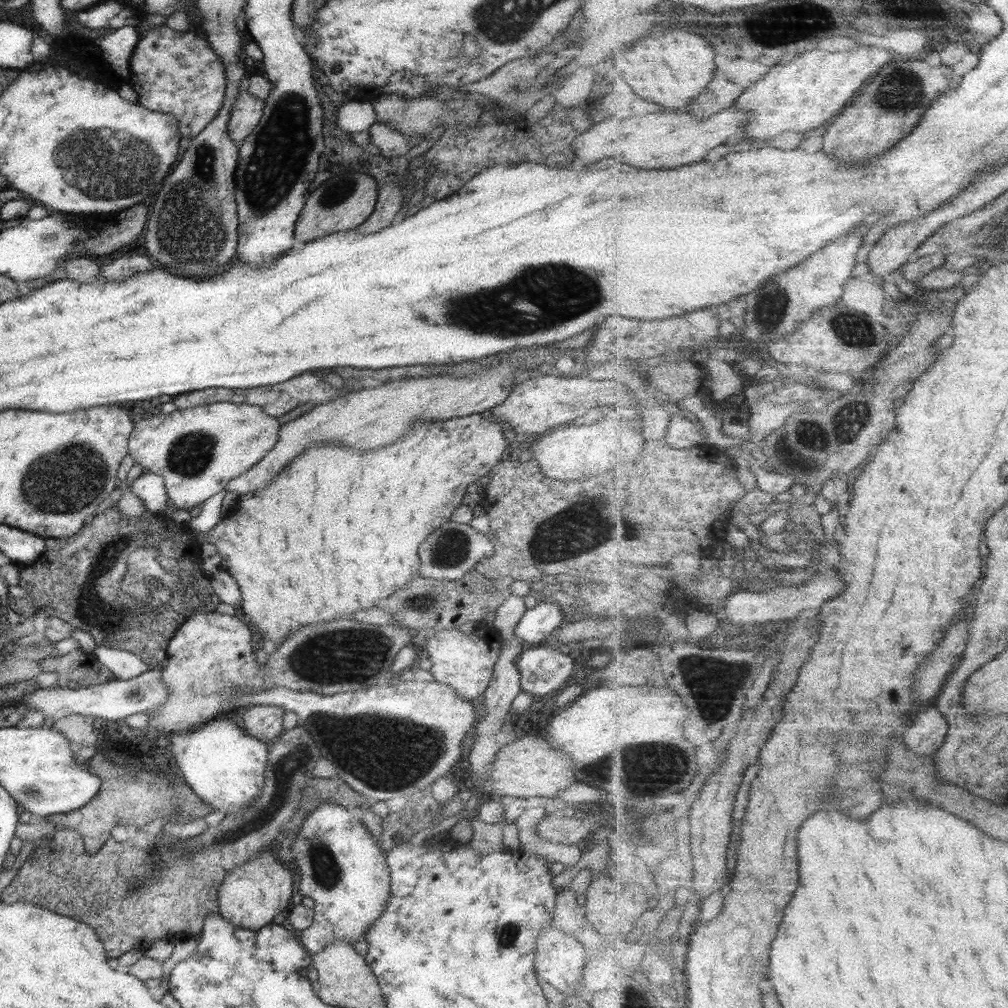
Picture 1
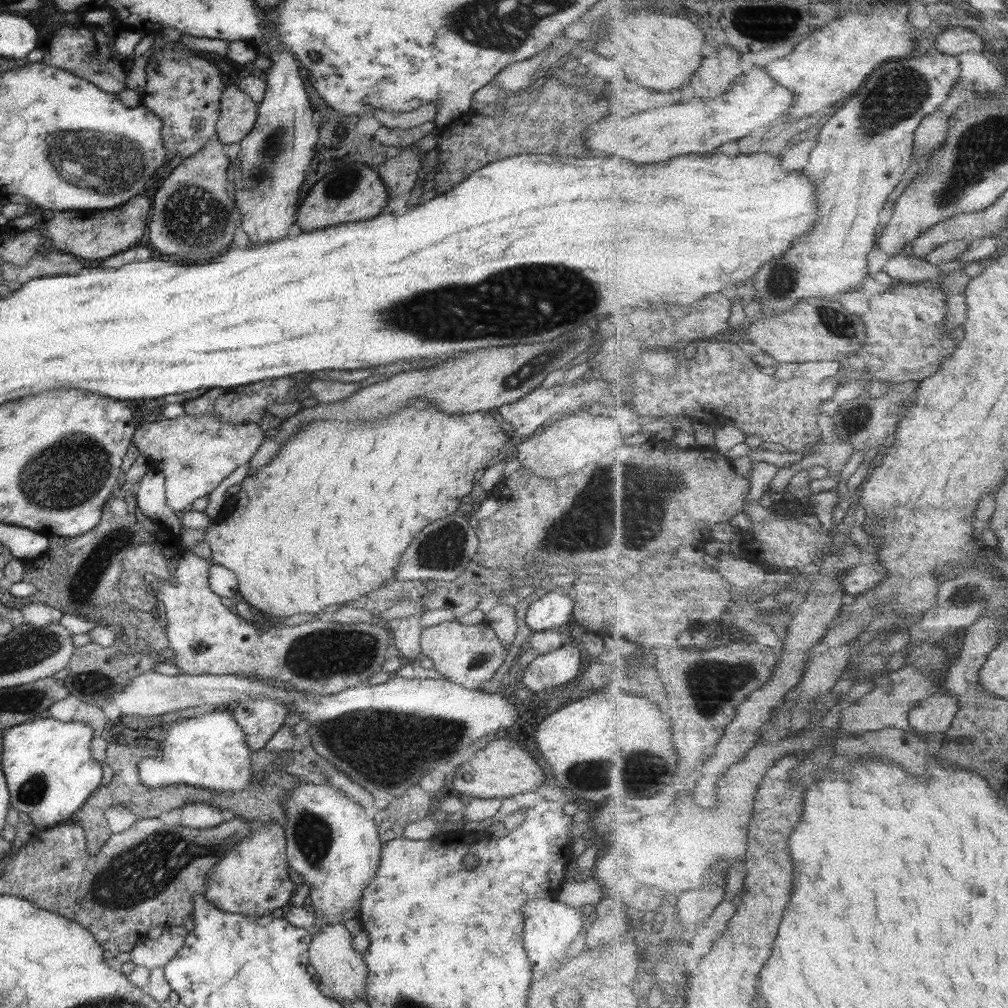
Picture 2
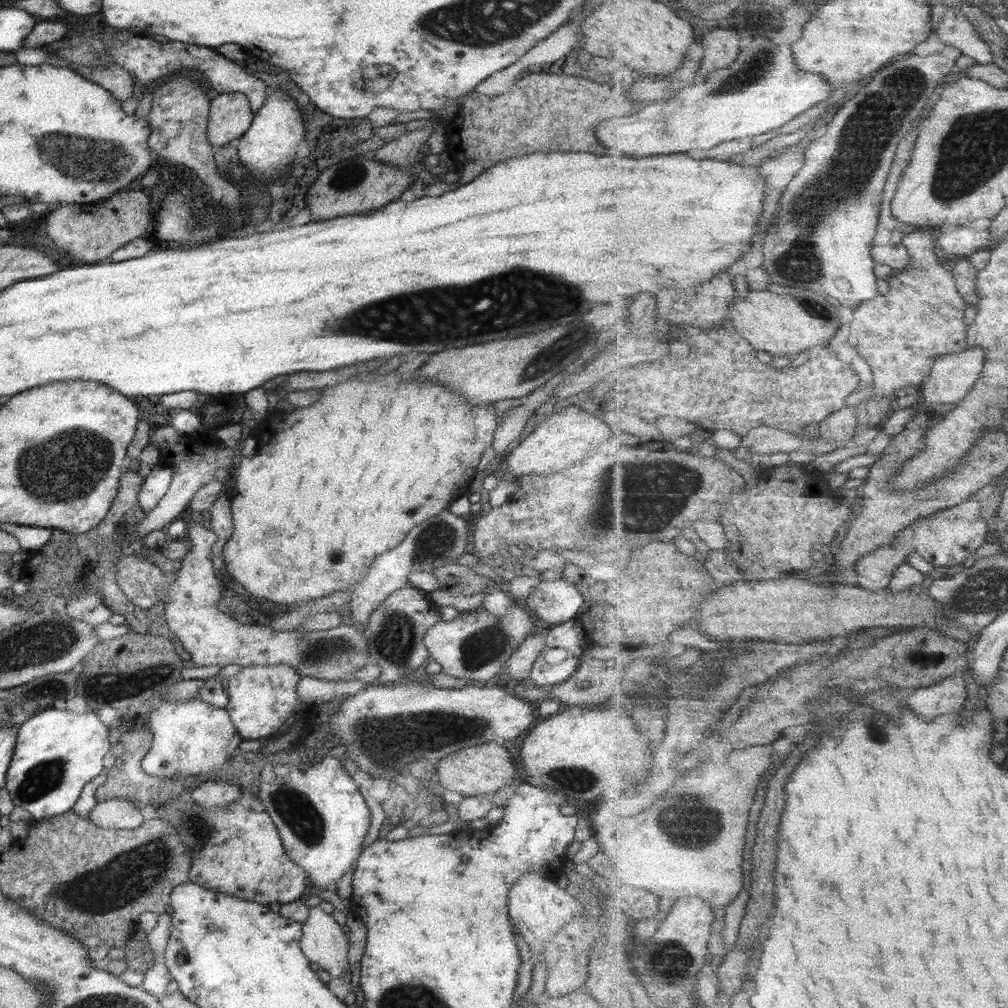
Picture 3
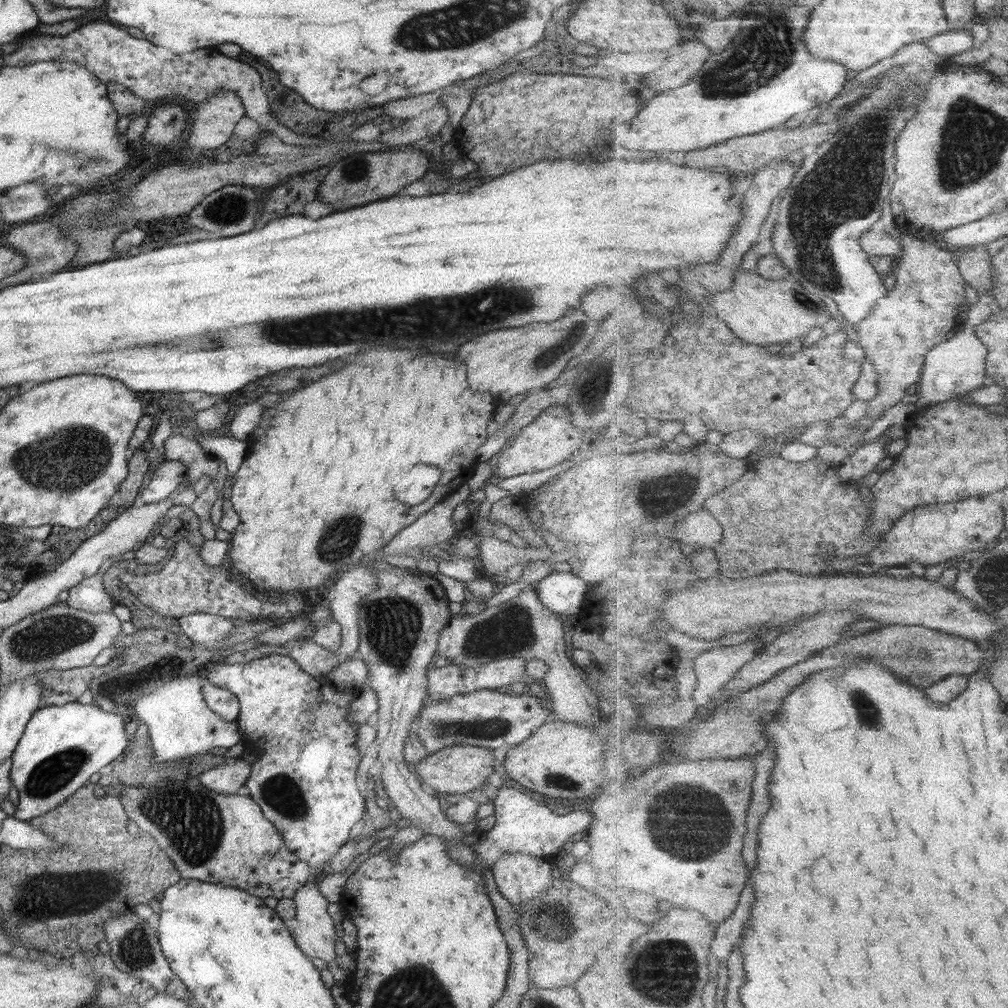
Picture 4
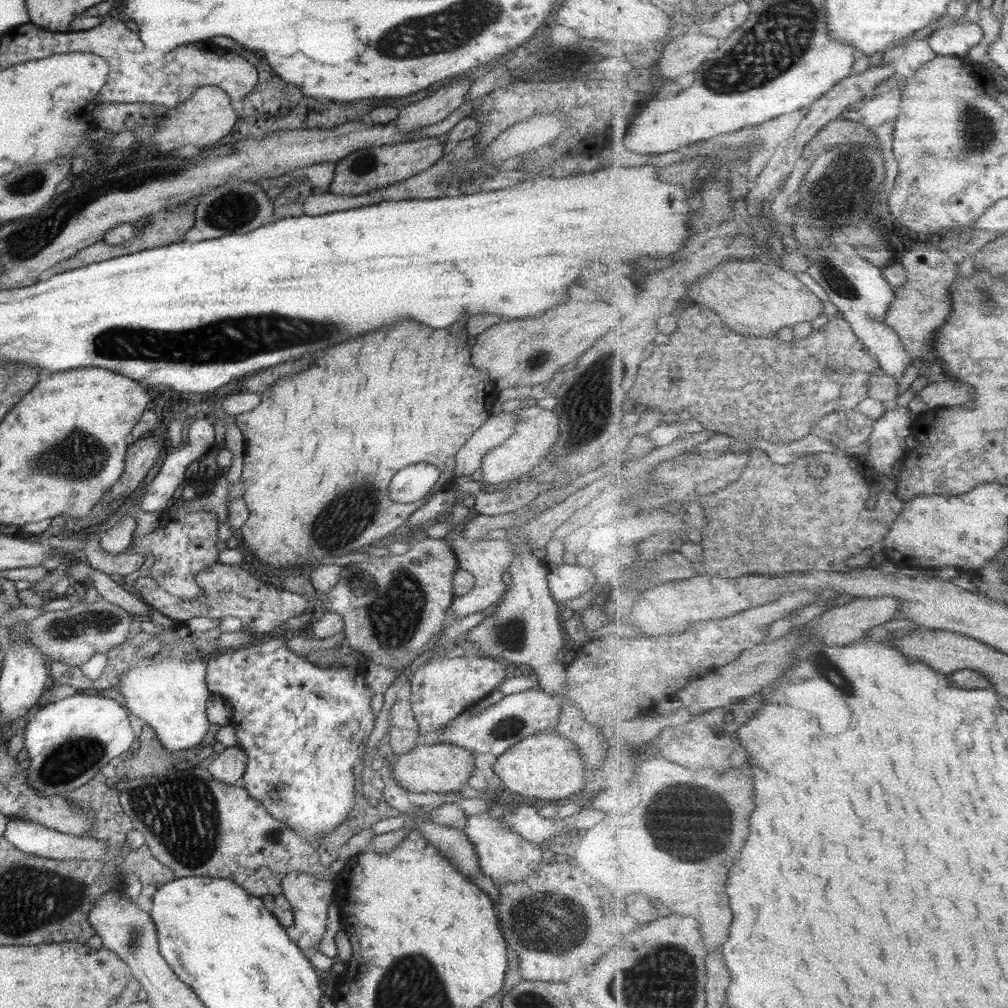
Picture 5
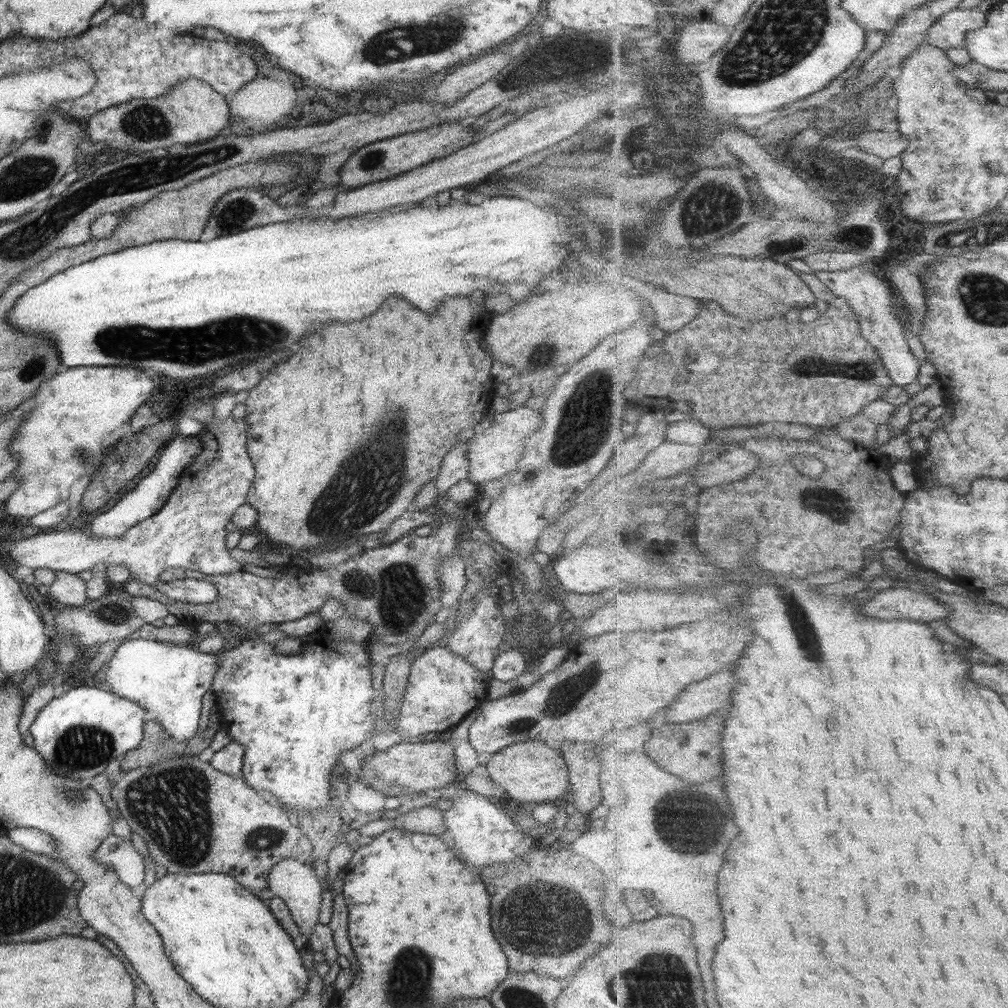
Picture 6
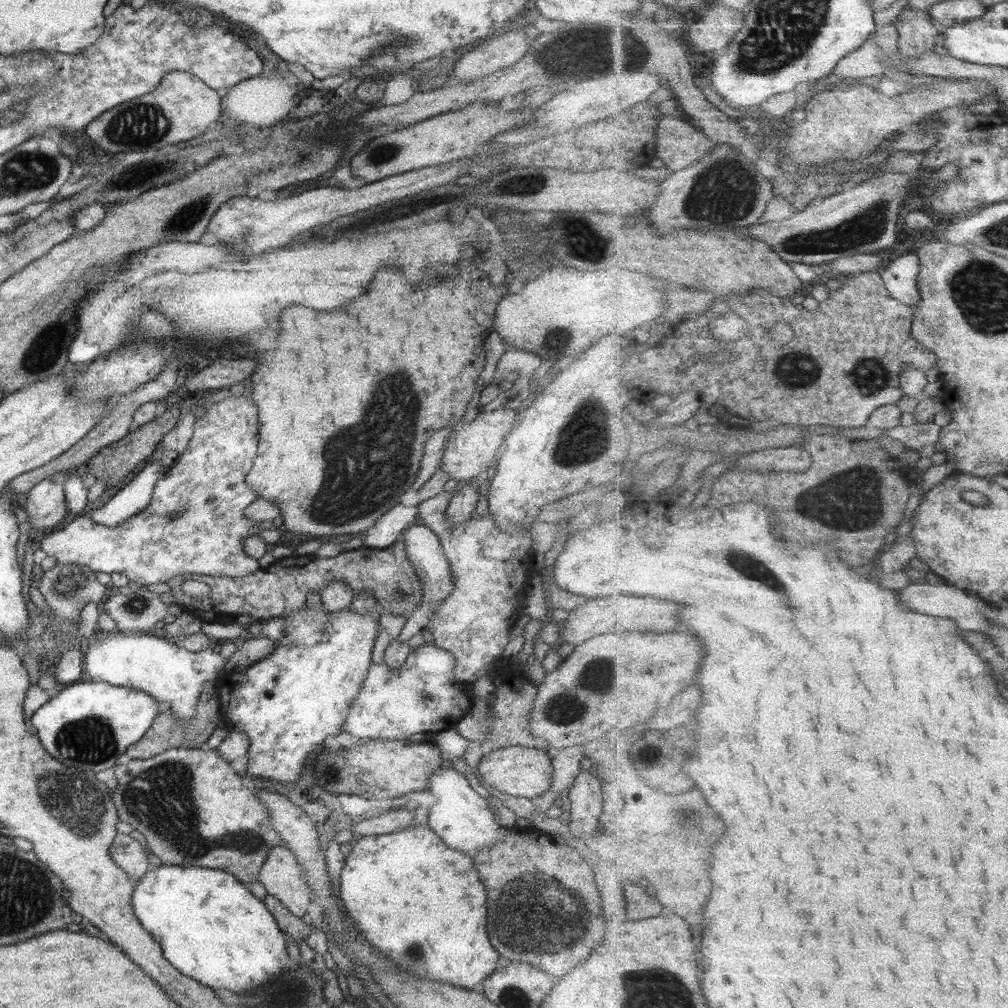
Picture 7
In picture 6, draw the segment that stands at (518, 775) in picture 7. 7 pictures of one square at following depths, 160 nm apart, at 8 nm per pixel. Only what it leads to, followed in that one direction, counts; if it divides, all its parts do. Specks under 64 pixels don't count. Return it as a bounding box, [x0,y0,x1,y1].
[482,739,571,806]

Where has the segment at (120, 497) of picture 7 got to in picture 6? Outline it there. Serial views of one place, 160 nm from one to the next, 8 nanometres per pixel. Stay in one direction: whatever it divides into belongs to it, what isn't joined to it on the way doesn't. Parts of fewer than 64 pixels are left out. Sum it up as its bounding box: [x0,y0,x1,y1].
[89,432,203,539]

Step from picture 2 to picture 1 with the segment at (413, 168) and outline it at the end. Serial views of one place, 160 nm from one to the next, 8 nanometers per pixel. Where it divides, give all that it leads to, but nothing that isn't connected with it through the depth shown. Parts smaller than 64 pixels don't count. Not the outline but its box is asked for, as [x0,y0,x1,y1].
[354,184,401,234]

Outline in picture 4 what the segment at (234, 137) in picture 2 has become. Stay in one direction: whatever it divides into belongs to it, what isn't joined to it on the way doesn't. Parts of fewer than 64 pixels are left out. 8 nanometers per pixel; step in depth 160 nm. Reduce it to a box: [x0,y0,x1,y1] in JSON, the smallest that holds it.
[186,89,245,150]

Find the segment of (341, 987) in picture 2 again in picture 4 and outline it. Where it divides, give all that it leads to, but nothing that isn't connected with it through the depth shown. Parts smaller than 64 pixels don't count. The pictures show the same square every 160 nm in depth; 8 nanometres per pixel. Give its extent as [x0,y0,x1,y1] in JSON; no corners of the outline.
[292,876,347,984]

